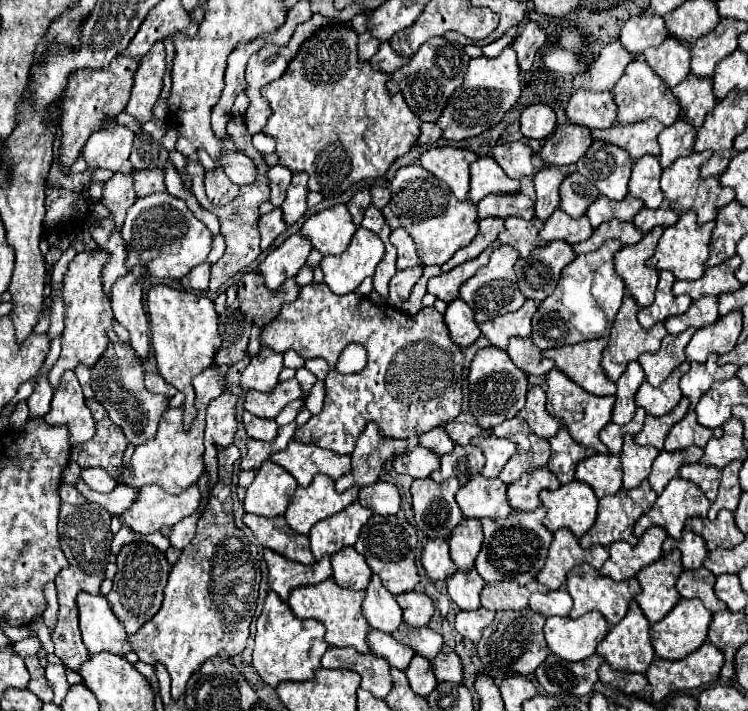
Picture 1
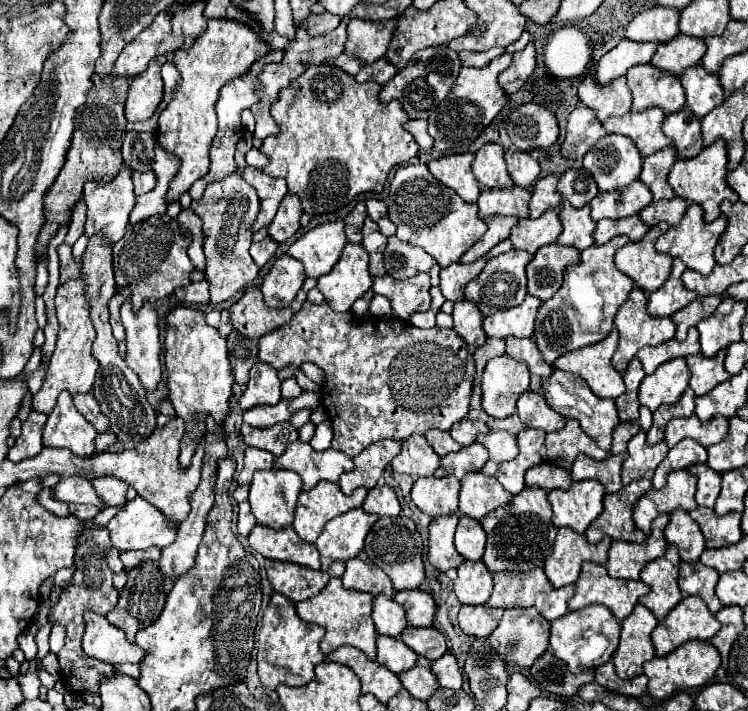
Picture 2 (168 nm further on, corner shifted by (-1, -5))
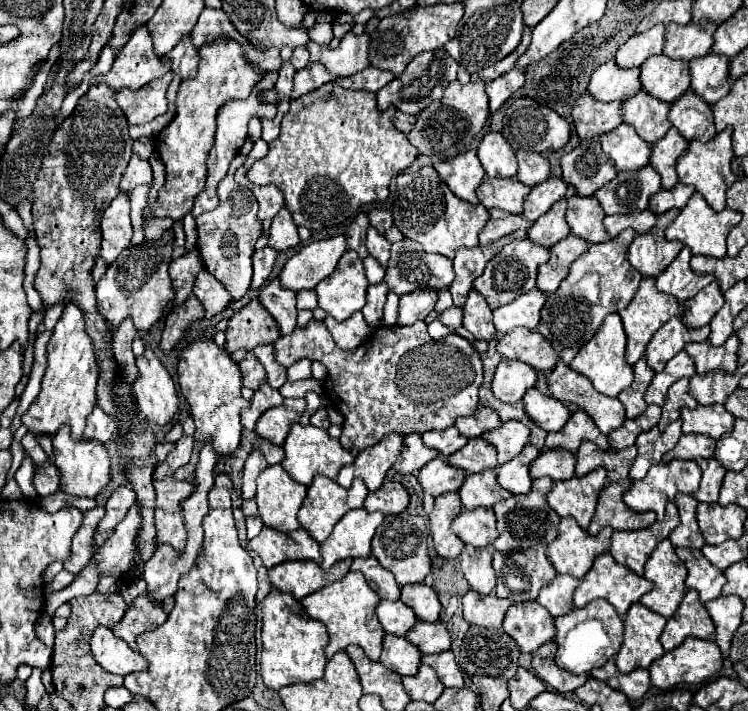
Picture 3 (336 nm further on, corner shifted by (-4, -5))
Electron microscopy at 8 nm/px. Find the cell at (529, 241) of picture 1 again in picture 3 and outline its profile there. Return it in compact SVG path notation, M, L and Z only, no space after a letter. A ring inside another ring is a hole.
M567 199L557 201L545 215L541 215L531 229L527 231L527 239L541 245L541 247L553 247L561 239L569 235L569 225L565 221L565 209Z

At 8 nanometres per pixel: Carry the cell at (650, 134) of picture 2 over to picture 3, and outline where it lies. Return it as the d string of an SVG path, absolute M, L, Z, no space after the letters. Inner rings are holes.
M639 91L633 99L623 103L623 123L633 125L637 135L653 145L671 129L671 123L667 119L669 107L669 103L655 99L645 91Z

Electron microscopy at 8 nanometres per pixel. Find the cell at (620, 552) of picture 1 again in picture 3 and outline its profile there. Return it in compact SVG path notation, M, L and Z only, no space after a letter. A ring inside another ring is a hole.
M675 503L667 505L665 519L657 521L649 529L639 531L615 531L611 537L611 555L619 565L629 567L637 575L643 575L645 563L655 551L655 547L669 537L669 533L677 527L679 515Z

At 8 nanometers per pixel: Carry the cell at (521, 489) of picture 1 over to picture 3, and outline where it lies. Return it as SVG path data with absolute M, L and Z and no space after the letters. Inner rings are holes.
M545 449L531 463L529 473L533 479L549 477L551 481L567 481L575 475L575 455L565 449Z

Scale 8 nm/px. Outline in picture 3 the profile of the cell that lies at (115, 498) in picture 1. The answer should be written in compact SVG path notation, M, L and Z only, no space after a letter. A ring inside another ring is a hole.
M45 463L43 467L35 469L33 485L41 497L59 493L61 491L61 471L57 471L55 463Z

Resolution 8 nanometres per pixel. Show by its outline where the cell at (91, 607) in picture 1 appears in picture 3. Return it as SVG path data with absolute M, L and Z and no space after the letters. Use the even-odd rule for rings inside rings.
M97 627L91 637L91 653L95 661L109 673L127 675L133 671L145 671L147 659L131 651L123 639L117 639L111 629Z

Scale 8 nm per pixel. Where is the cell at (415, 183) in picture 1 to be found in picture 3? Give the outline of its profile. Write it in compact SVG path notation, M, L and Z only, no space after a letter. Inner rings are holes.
M421 167L419 171L397 175L391 213L395 227L405 237L421 243L425 251L439 253L449 259L453 259L461 247L477 247L479 231L489 221L489 211L483 205L471 205L455 197L433 167Z

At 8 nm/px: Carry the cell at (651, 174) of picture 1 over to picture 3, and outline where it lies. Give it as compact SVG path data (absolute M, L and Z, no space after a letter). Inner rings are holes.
M669 129L669 133L663 139L659 139L651 149L653 151L649 165L661 175L661 189L671 189L677 183L677 157L687 149L687 143L677 129Z

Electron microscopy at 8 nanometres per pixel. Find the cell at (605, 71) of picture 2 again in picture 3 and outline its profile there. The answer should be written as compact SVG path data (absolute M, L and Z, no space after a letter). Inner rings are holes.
M655 25L653 29L633 35L615 53L615 63L623 69L641 67L641 63L653 55L661 55L665 41L665 27Z

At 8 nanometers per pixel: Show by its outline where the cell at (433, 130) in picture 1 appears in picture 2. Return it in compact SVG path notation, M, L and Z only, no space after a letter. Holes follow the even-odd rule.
M410 119L410 123L408 121L404 123L404 129L408 133L412 133L412 137L416 139L416 143L420 145L420 149L424 149L424 151L426 149L432 149L434 139L426 131L426 119Z

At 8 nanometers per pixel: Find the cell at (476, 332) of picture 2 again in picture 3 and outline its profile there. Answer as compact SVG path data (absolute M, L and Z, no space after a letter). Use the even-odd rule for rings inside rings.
M469 291L467 295L467 303L463 307L463 327L471 331L475 339L483 341L495 339L497 331L491 321L491 309L477 291Z

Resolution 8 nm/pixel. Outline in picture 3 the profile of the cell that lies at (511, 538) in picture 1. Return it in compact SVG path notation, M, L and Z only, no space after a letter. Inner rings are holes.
M535 479L533 487L527 495L513 495L493 507L497 515L497 531L499 537L493 541L493 549L501 553L511 553L511 551L523 551L531 549L539 543L549 545L555 535L557 535L557 525L559 525L559 515L549 507L547 503L547 493L551 491L553 481L551 479Z

